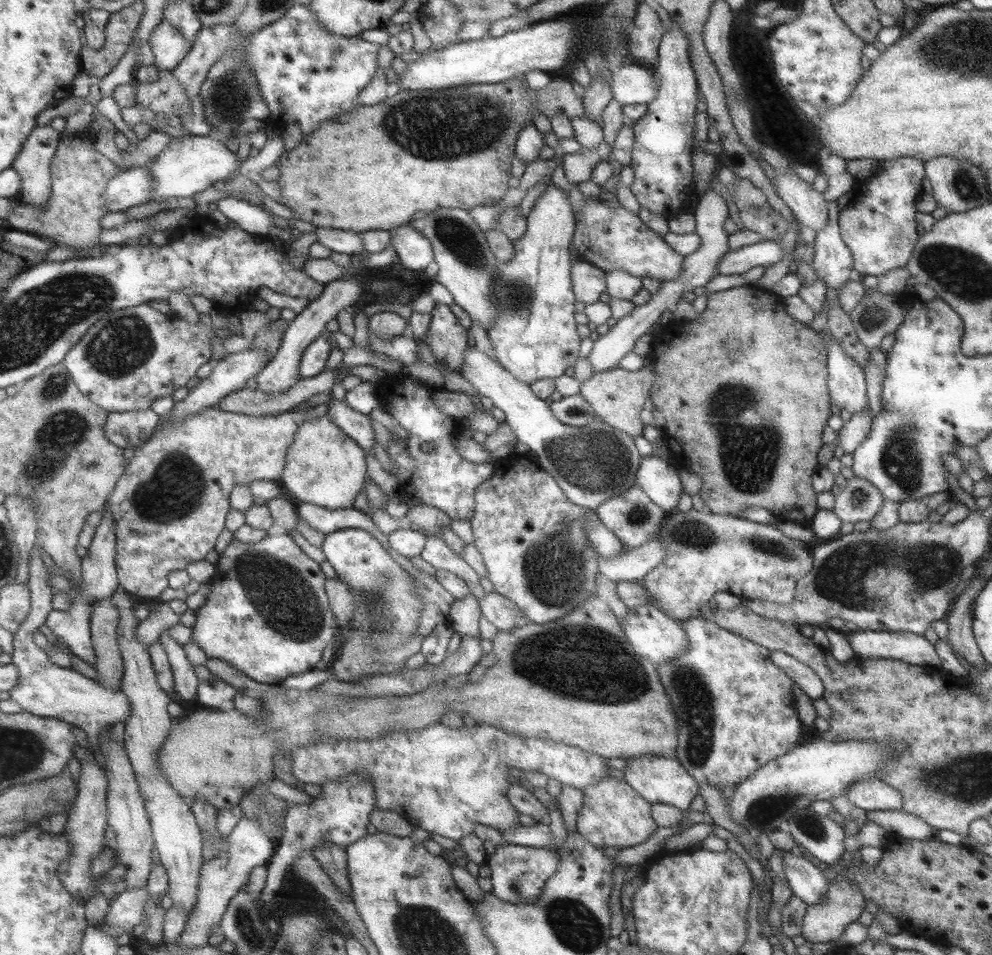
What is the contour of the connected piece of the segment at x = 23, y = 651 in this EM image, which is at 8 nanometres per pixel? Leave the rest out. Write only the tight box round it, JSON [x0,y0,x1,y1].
[8,541,131,751]

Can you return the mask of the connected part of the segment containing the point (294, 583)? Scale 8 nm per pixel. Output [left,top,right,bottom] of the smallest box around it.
[190,534,336,684]

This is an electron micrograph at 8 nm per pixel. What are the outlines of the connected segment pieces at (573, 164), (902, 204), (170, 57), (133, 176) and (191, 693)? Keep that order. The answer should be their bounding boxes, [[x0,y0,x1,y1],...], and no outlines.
[[562,141,611,183],[838,157,924,276],[147,19,188,70],[103,166,153,212],[158,630,200,702]]

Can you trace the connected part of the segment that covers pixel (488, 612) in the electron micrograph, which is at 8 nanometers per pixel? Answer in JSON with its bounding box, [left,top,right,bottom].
[478,592,526,632]

